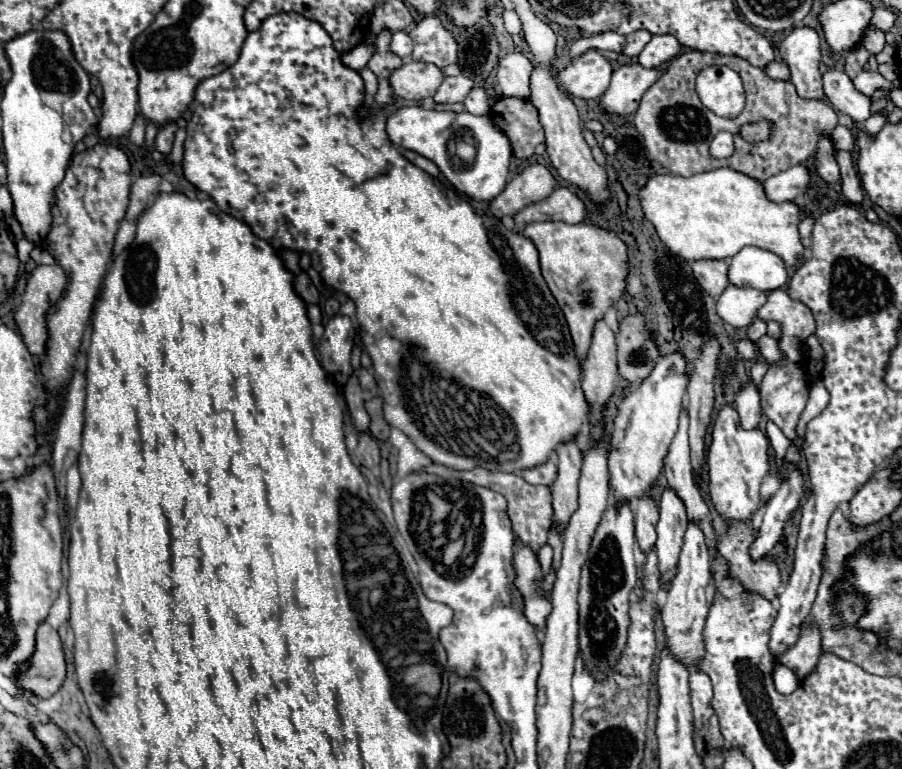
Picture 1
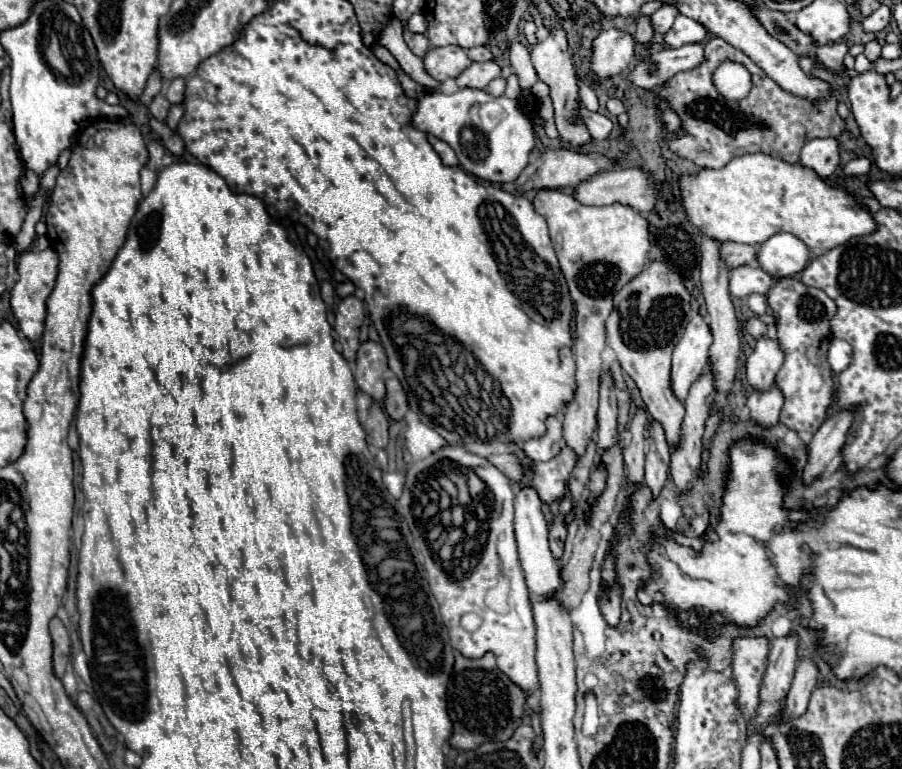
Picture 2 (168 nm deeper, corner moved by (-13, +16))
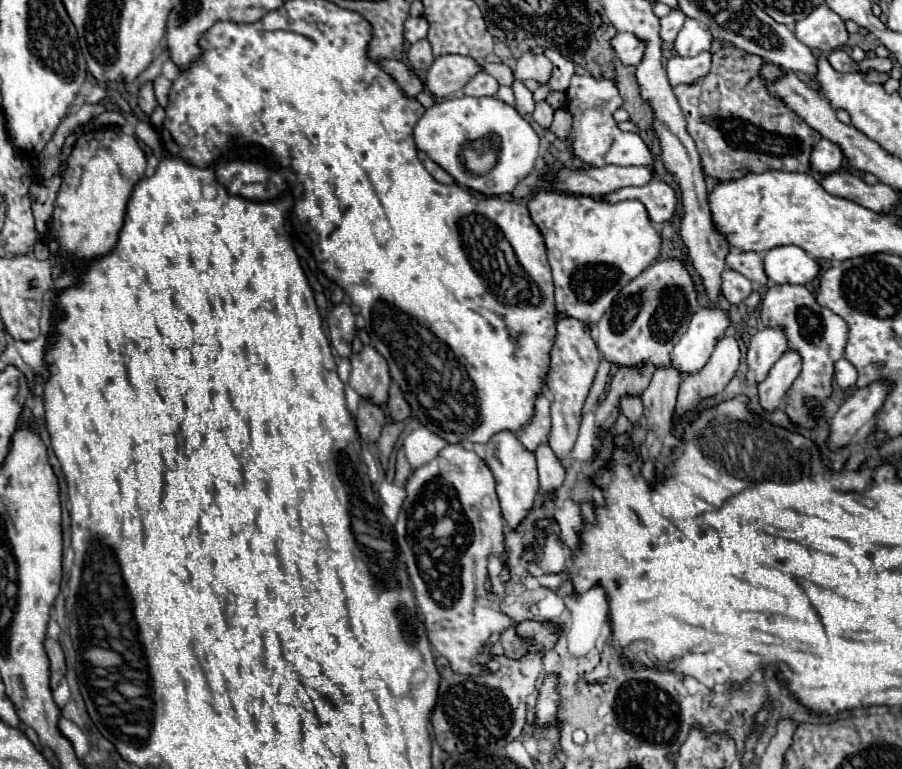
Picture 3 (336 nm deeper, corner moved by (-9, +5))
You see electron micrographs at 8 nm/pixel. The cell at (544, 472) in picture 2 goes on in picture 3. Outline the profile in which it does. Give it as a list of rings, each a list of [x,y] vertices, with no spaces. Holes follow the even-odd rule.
[[[563,317],[557,323],[557,337],[551,349],[551,373],[547,375],[547,389],[555,395],[555,401],[551,405],[551,419],[553,419],[551,437],[555,437],[555,455],[559,461],[565,461],[575,445],[581,423],[581,407],[585,403],[597,367],[599,367],[599,351],[585,323],[572,317]]]

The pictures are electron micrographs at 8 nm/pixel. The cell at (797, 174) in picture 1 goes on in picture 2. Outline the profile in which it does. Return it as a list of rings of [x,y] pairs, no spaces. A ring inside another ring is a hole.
[[[817,138],[803,146],[801,150],[801,166],[813,168],[821,178],[829,178],[839,166],[839,142],[837,138]]]

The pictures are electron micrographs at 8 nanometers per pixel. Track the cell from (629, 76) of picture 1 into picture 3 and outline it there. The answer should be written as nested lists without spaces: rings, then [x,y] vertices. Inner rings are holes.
[[[699,53],[697,57],[671,57],[667,61],[667,77],[673,87],[679,83],[693,83],[709,73],[711,53]]]

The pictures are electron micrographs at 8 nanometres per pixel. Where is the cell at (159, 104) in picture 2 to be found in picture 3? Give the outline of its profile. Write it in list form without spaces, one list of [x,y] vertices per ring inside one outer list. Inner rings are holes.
[[[147,83],[139,89],[139,107],[145,115],[151,115],[153,109],[157,107],[157,99],[155,99],[155,93],[153,93],[153,85]]]

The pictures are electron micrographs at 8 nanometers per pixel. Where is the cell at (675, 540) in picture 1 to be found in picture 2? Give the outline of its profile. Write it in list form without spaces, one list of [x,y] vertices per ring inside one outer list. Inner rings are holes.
[[[705,372],[701,374],[689,388],[689,394],[683,402],[685,406],[685,418],[683,418],[683,424],[681,424],[681,436],[679,436],[679,442],[675,448],[671,448],[671,476],[677,484],[677,488],[681,492],[687,492],[689,490],[689,480],[691,480],[691,474],[695,468],[701,466],[701,452],[703,452],[703,444],[701,444],[701,438],[703,438],[703,430],[705,430],[705,420],[709,418],[709,410],[711,410],[711,404],[715,400],[715,376],[713,372]]]

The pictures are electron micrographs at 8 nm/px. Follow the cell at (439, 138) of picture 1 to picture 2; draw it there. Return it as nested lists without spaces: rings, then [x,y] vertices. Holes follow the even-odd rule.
[[[461,88],[455,94],[425,92],[419,98],[419,106],[413,116],[413,126],[447,142],[455,150],[459,166],[465,172],[497,184],[515,182],[515,178],[527,166],[529,152],[535,148],[533,122],[521,112],[519,102],[509,100],[505,96],[495,98],[485,90]],[[491,102],[499,104],[499,128],[493,128],[493,132],[489,132],[491,128],[485,128],[483,120],[483,108]]]

